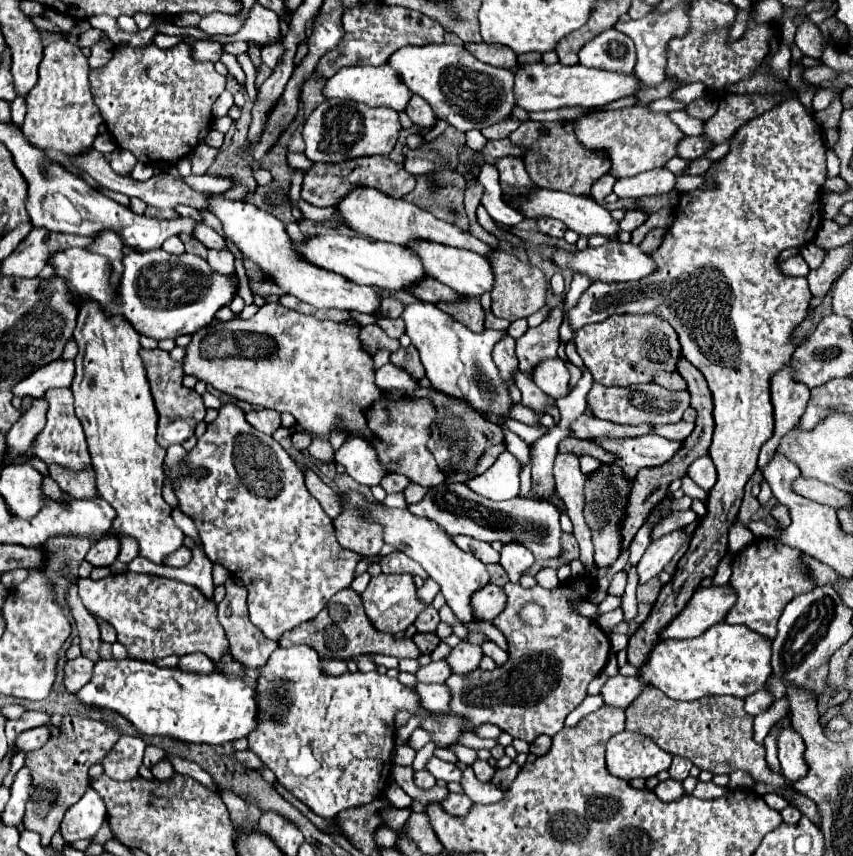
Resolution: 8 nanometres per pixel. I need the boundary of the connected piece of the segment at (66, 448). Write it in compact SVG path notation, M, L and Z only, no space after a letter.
M52 389L44 395L44 399L48 399L50 409L48 409L48 421L46 427L42 429L42 433L32 441L32 447L36 449L38 457L44 463L58 463L62 467L70 467L70 469L84 469L90 465L90 453L88 453L88 445L86 445L86 435L84 429L78 421L78 417L74 415L74 399L72 399L72 391L70 389Z

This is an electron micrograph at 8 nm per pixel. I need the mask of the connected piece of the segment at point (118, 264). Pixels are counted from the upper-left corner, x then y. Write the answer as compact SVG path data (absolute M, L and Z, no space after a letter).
M102 231L98 237L94 237L94 243L88 247L92 253L98 253L98 255L104 255L112 261L112 267L114 267L114 273L112 273L112 285L118 283L120 279L120 273L122 273L122 243L120 243L120 237L112 231Z

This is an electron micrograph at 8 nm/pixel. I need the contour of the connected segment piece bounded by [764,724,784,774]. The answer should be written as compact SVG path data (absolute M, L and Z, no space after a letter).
M782 724L775 725L764 740L766 748L766 761L769 768L777 774L781 774L781 768L777 757L776 739L780 734L782 727L784 727Z

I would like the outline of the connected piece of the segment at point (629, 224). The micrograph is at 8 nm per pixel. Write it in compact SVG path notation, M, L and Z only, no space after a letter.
M628 211L626 217L620 221L620 229L632 233L636 227L641 226L648 219L648 214L639 211Z

